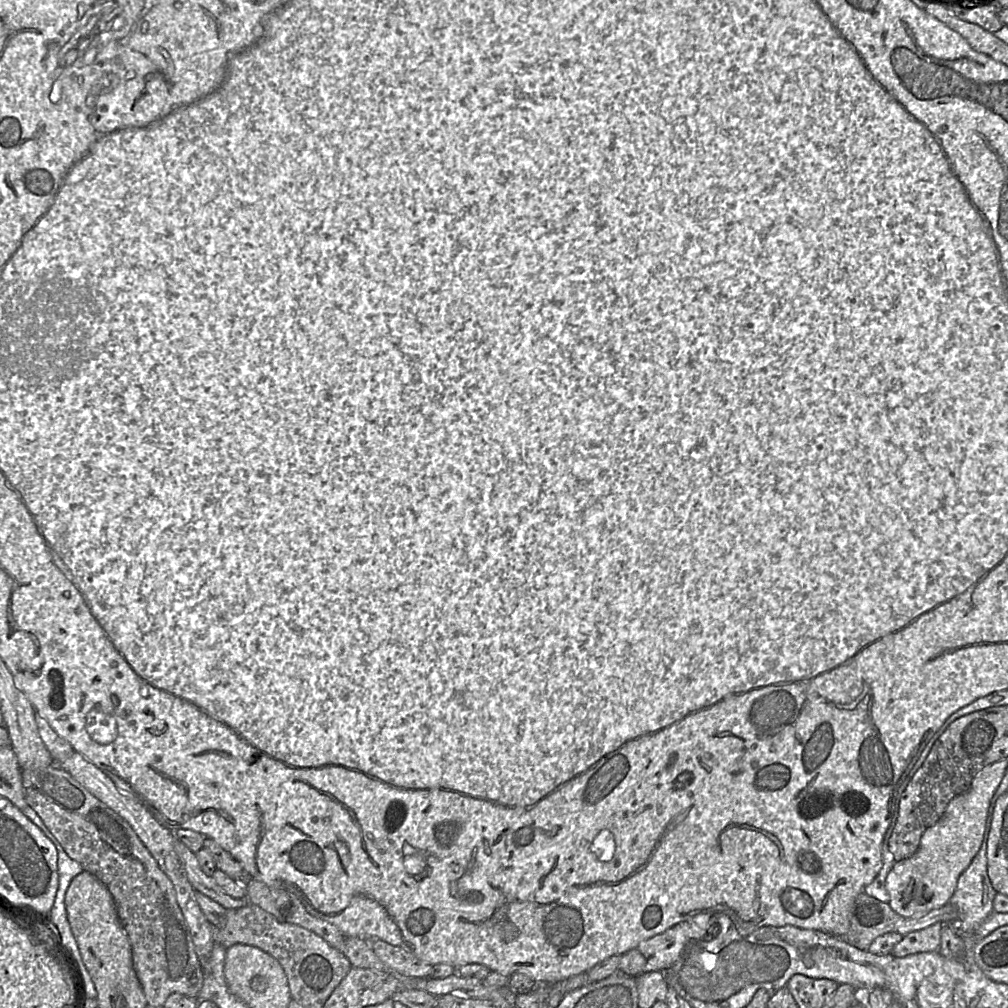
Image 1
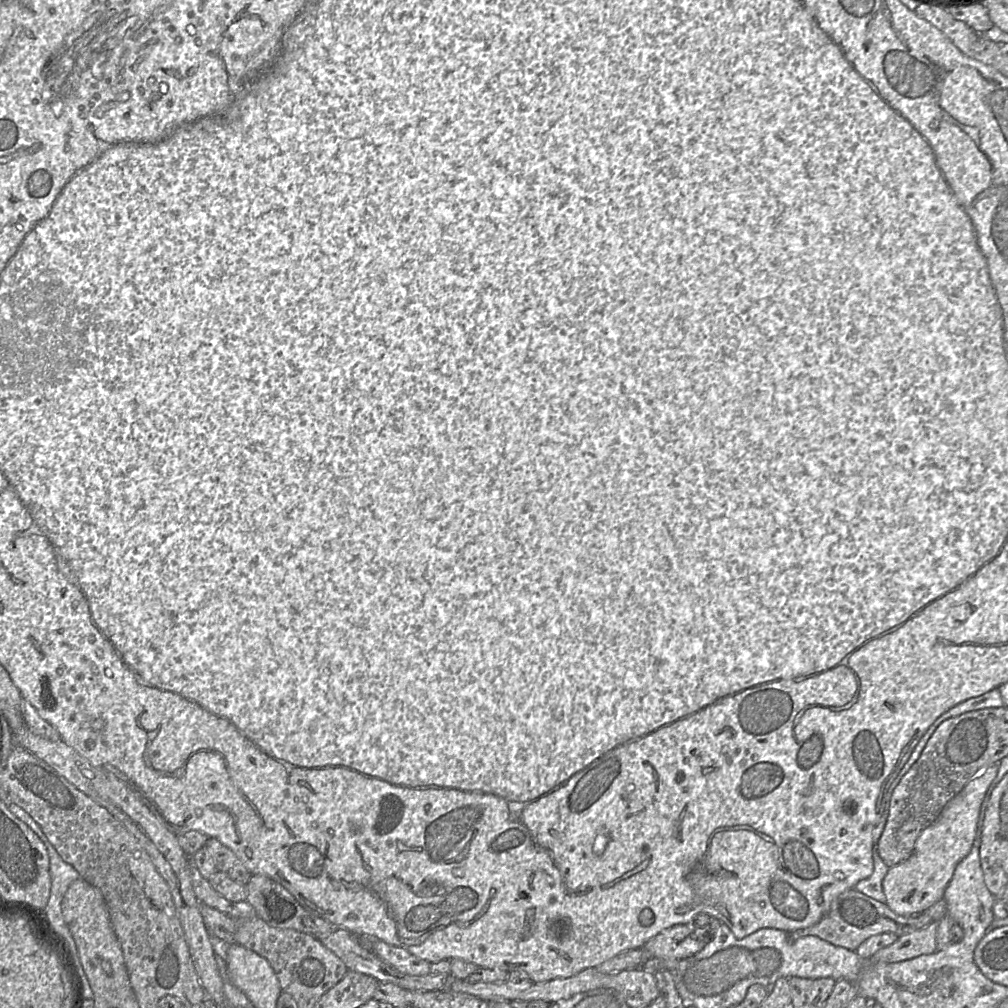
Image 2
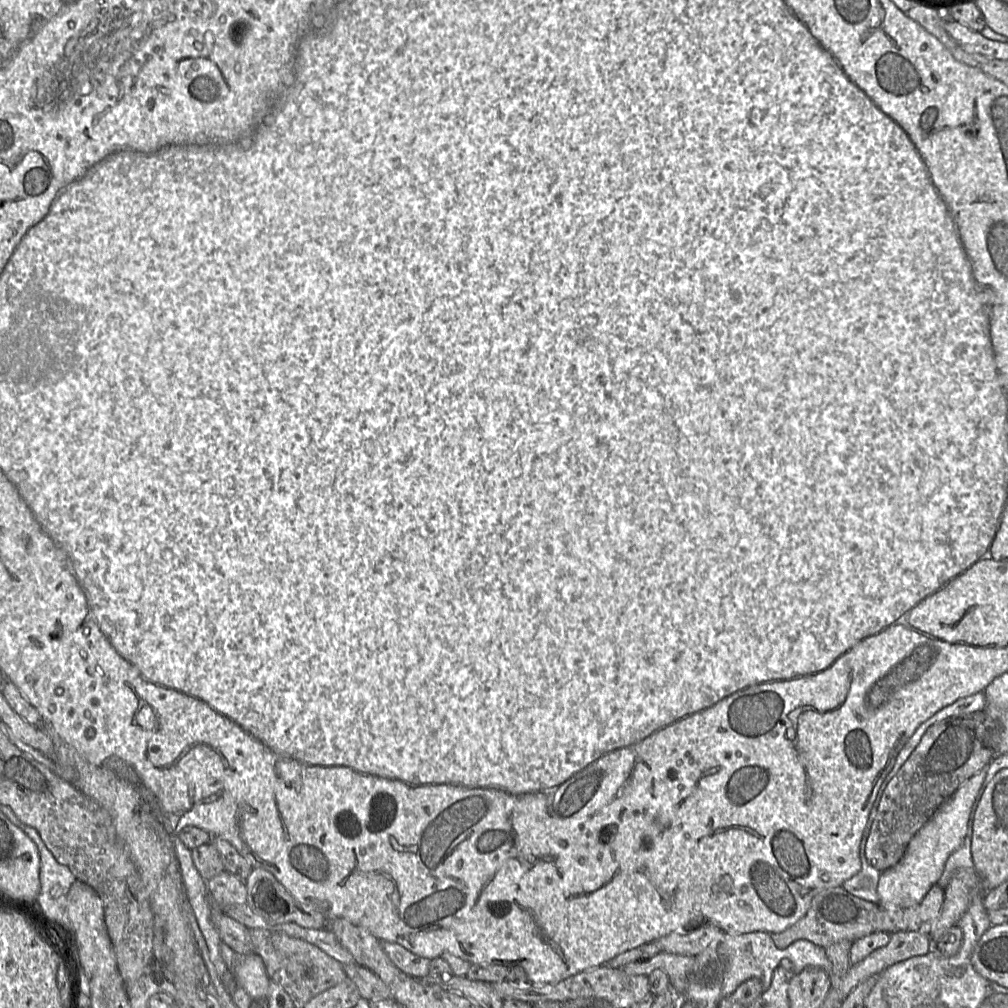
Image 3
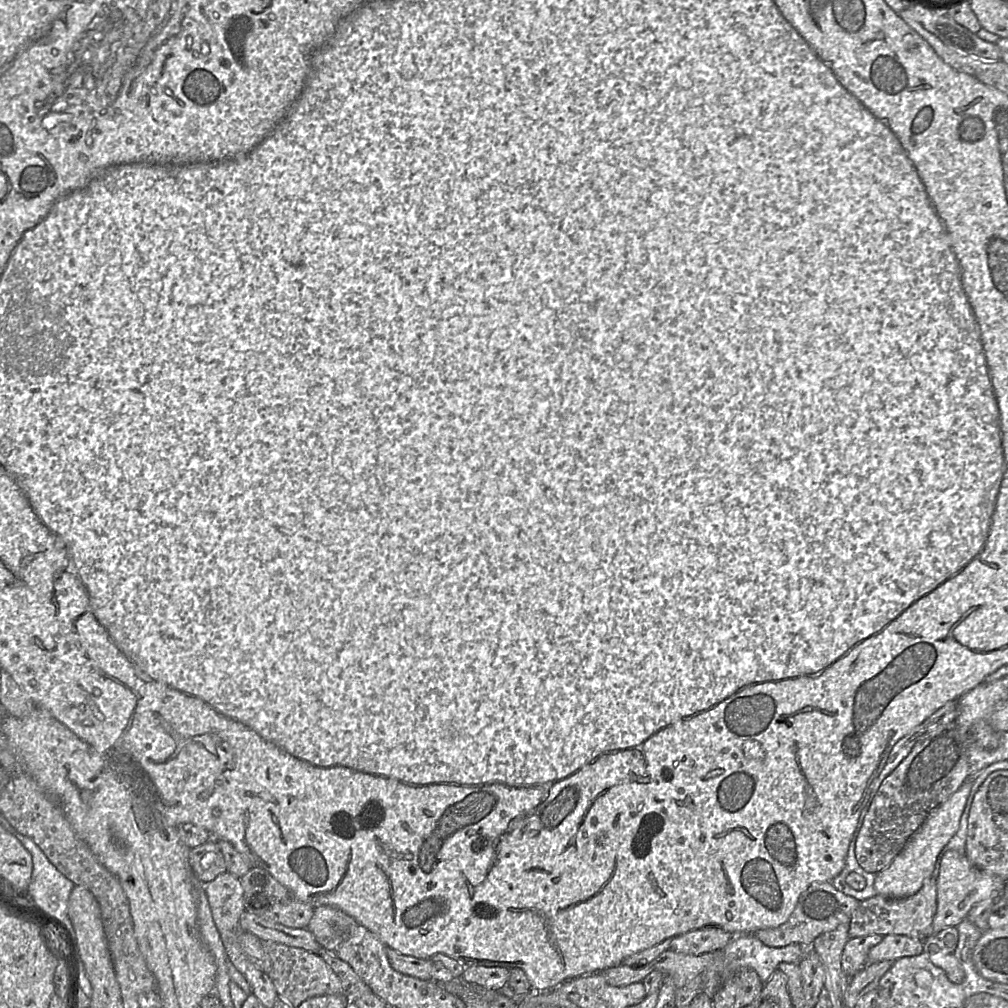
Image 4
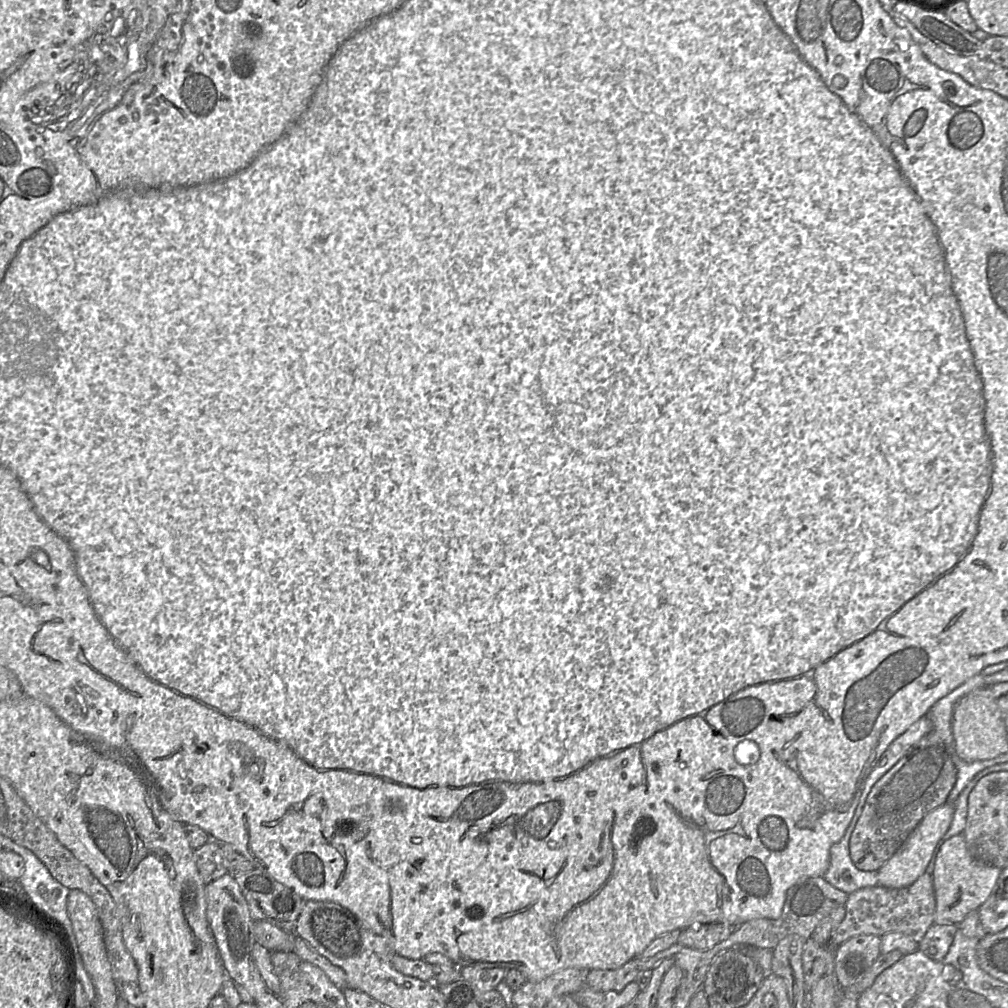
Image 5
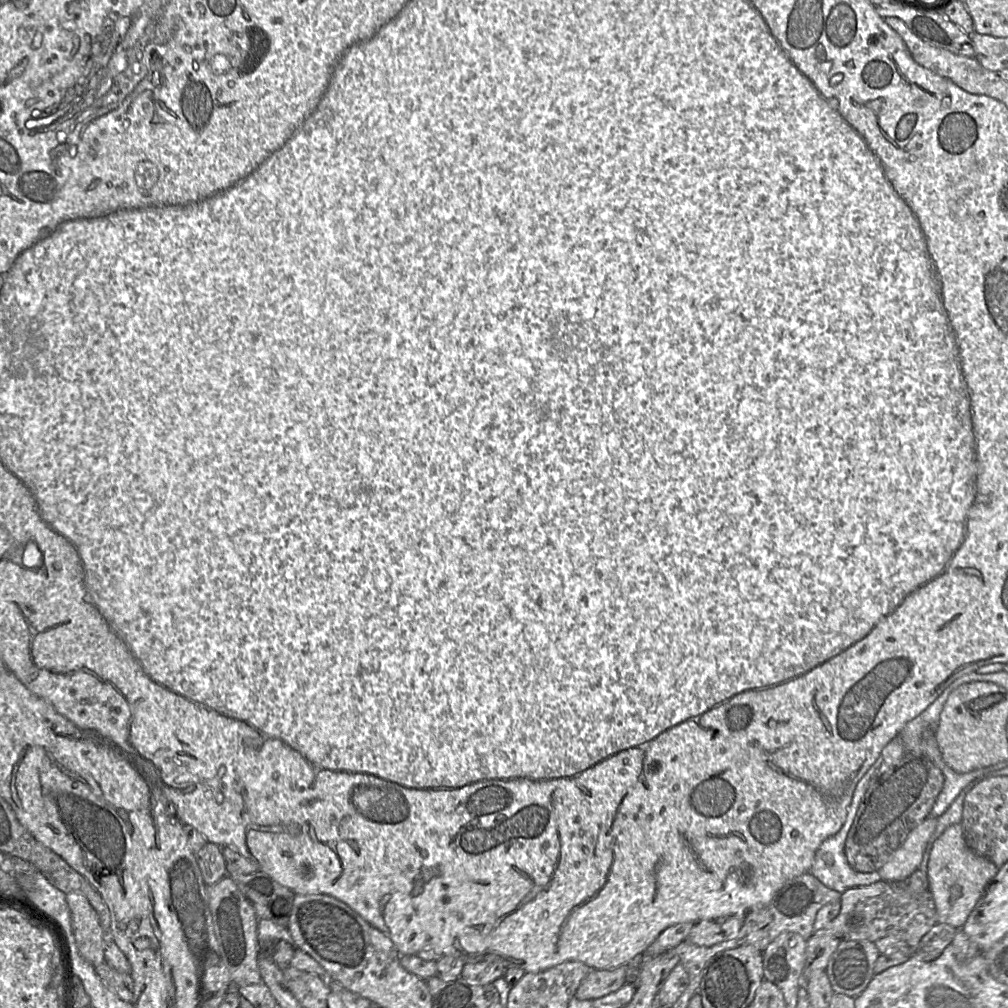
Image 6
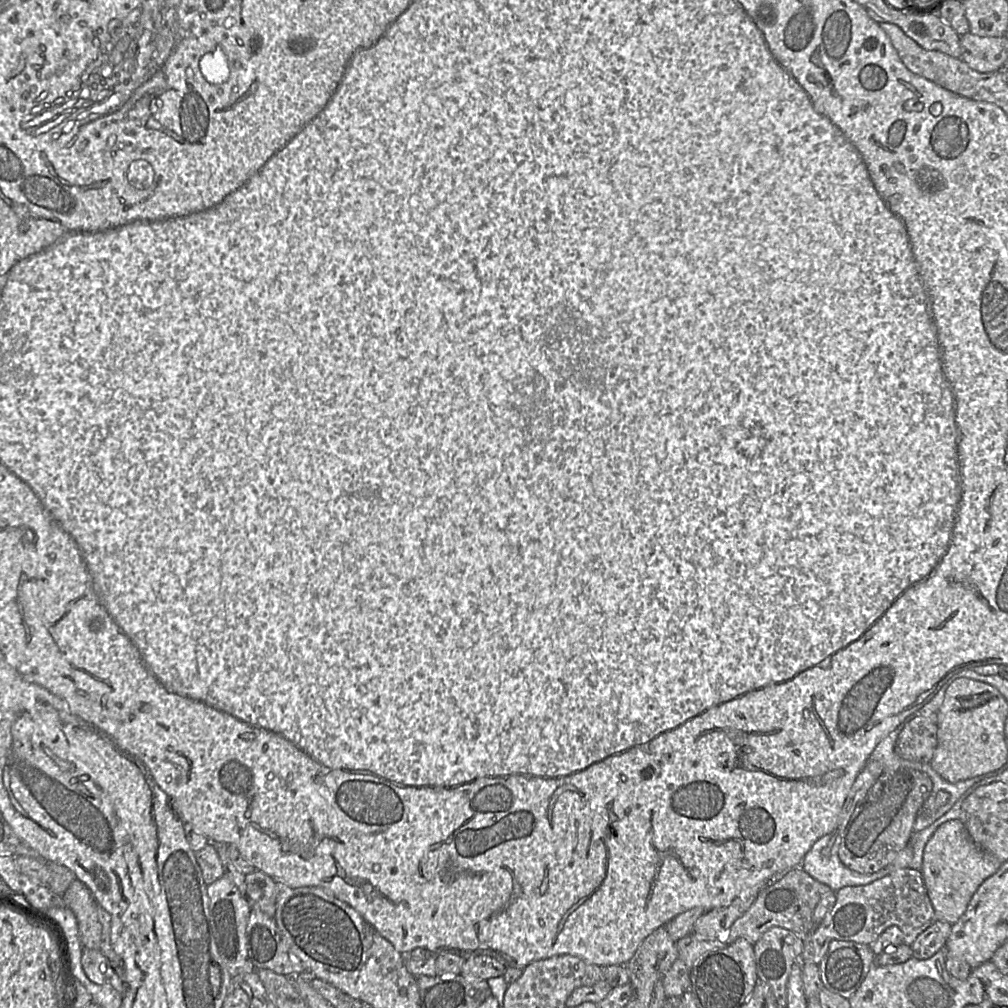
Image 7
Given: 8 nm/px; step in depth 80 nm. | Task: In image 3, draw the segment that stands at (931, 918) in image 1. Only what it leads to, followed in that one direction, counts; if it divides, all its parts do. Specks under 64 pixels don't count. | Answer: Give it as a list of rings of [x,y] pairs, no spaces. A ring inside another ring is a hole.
[[[842,887],[821,891],[811,901],[806,914],[794,925],[780,933],[771,934],[777,948],[784,949],[796,940],[805,939],[826,948],[840,941],[854,942],[877,932],[871,925],[871,916],[878,911],[879,904],[858,898]]]

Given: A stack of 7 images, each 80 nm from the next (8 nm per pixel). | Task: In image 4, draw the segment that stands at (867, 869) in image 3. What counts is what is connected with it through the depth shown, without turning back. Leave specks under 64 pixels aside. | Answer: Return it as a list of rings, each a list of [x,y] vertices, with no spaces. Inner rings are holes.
[[[856,828],[851,838],[845,866],[841,873],[837,875],[831,883],[838,891],[849,895],[858,901],[863,901],[877,894],[874,886],[876,874],[863,870],[856,860],[855,841],[857,835],[858,832]]]

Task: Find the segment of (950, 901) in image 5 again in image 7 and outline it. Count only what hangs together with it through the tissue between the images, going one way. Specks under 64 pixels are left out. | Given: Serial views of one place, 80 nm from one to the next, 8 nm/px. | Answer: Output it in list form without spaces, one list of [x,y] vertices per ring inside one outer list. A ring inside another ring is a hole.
[[[960,819],[941,824],[923,850],[921,873],[937,921],[956,923],[981,883],[993,875],[1002,862],[972,840]]]

